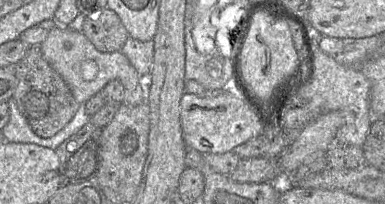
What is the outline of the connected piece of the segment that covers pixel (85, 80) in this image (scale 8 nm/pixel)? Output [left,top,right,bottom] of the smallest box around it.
[40,26,146,106]

